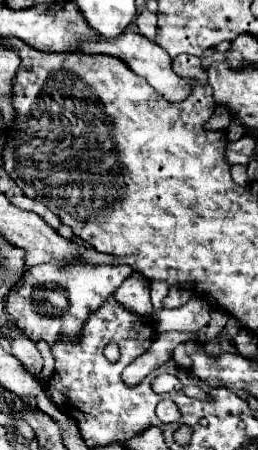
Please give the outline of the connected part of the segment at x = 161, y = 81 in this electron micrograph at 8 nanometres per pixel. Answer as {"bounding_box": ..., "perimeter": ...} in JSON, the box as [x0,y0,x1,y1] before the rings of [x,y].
{"bounding_box":[82,30,194,104],"perimeter":[[[126,30],[122,36],[116,36],[114,40],[96,40],[96,42],[90,42],[90,44],[82,44],[82,52],[88,52],[88,54],[110,54],[110,56],[116,56],[120,58],[134,74],[146,78],[146,82],[166,100],[166,102],[172,102],[172,104],[178,104],[182,100],[186,100],[186,96],[190,96],[192,88],[194,88],[194,80],[192,78],[182,78],[178,74],[174,74],[172,70],[172,58],[168,56],[168,52],[164,48],[160,48],[158,44],[154,44],[152,40],[148,40],[146,36],[138,34],[138,32],[132,32],[132,30]]]}

